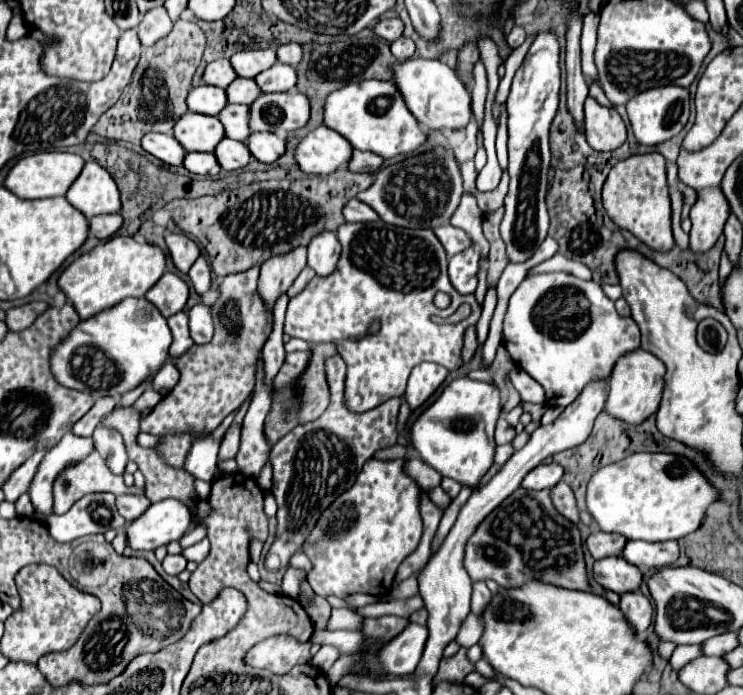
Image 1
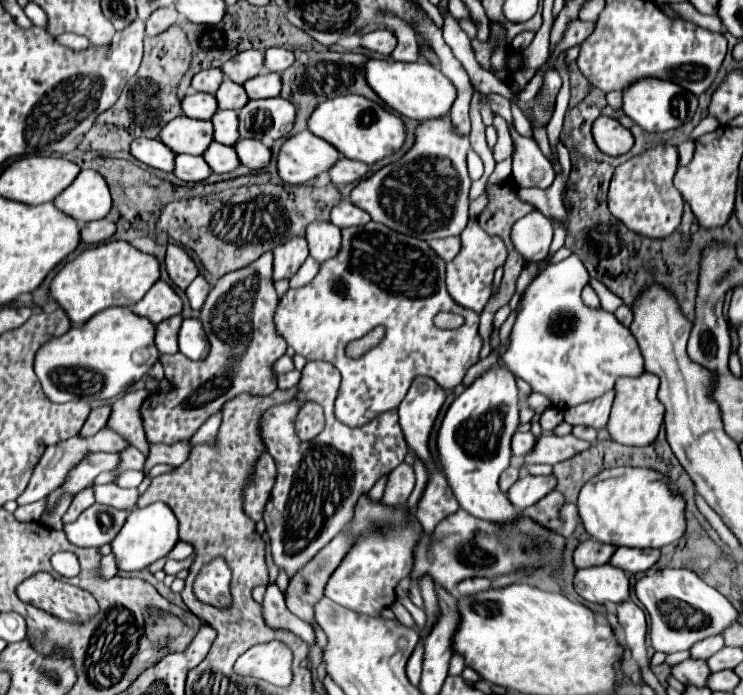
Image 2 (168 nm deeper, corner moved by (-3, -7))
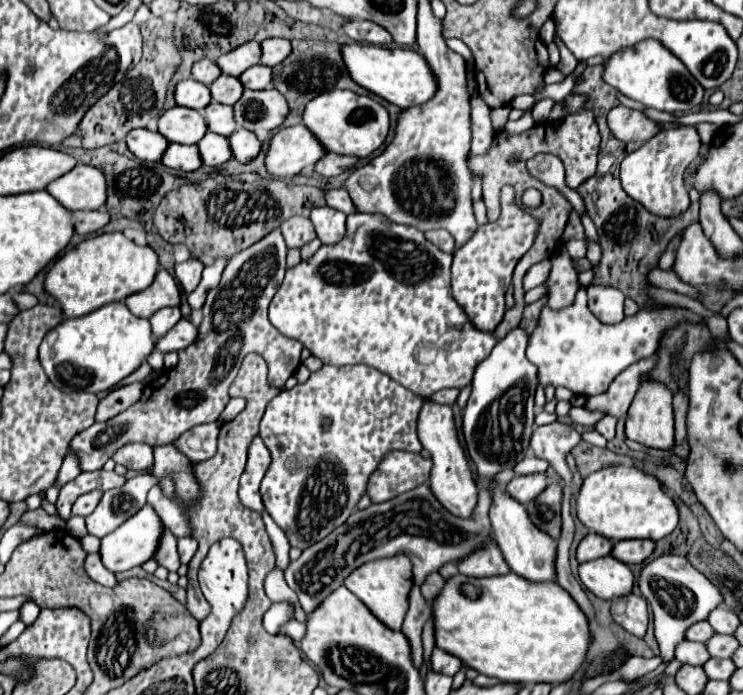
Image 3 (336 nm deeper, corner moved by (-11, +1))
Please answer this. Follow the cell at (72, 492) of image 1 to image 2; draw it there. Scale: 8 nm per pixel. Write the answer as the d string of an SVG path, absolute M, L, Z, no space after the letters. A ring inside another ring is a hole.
M89 484L87 488L83 488L81 492L77 492L77 494L75 494L75 498L73 498L71 506L69 506L69 508L67 508L67 512L63 514L63 524L67 524L67 522L75 522L75 520L77 520L77 516L79 516L85 508L89 508L91 504L95 504L93 484Z

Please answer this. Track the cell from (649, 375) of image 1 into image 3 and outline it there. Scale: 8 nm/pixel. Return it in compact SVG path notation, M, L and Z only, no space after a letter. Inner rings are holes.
M649 378L643 380L627 412L625 436L655 450L671 450L675 444L671 400L667 388L651 384Z

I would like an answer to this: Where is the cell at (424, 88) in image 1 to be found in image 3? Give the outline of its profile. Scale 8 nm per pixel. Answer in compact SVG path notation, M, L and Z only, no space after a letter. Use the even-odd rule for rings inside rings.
M343 44L341 58L353 82L399 108L423 104L423 100L429 100L435 94L435 76L431 76L431 68L427 68L427 62L417 50L401 46L391 48L373 44Z

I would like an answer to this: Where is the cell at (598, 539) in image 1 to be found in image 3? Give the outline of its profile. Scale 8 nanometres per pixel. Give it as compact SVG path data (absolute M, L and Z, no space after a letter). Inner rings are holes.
M587 534L579 546L577 546L577 560L579 562L589 562L589 560L595 560L595 558L603 558L607 554L611 554L611 540L607 540L605 536L599 536L599 534Z

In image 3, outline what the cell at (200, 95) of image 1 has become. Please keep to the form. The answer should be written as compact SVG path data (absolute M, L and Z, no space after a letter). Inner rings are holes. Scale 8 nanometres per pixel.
M189 78L189 80L181 80L175 86L175 102L179 106L185 108L193 108L193 110L203 110L209 102L211 102L211 92L205 84Z

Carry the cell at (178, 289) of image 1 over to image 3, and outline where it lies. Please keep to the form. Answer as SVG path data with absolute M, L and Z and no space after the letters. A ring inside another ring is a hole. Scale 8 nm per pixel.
M159 270L153 284L141 292L131 294L125 304L139 318L149 318L159 308L179 306L179 286L167 270Z

